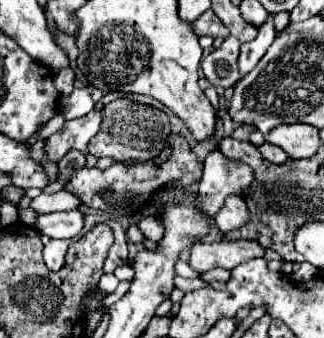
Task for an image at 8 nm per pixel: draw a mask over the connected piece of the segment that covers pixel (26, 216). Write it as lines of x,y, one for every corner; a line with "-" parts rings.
24,196
21,199
21,202
19,202
19,206
21,206
21,216
19,216
19,220
21,220
21,222
25,222
27,226
31,226
31,224
33,224
31,220
35,218
35,212
30,208
31,200
32,199

